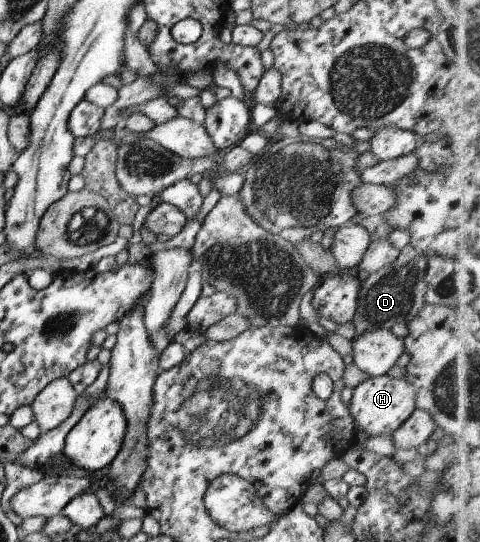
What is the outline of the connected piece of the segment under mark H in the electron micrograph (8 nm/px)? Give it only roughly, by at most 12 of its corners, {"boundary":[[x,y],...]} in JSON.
{"boundary":[[386,374],[351,391],[355,431],[392,435],[416,408],[412,385]]}

